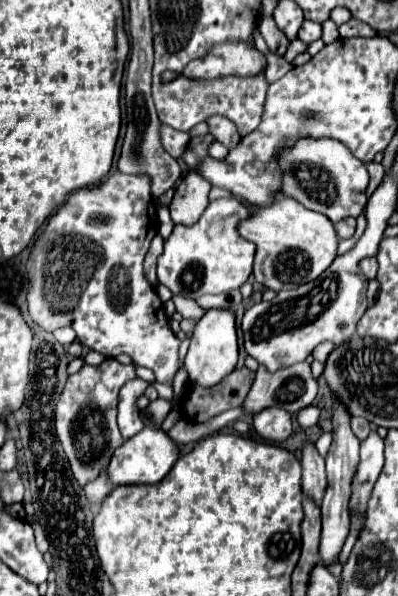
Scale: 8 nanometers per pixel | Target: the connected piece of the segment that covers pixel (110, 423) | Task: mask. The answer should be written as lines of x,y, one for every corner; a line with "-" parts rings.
106,359
100,365
84,365
78,373
70,375
56,405
54,427
58,441
70,461
74,479
84,487
100,477
110,463
110,455
122,445
122,437
116,425
116,407
120,387
134,379
134,365
120,365
116,359

